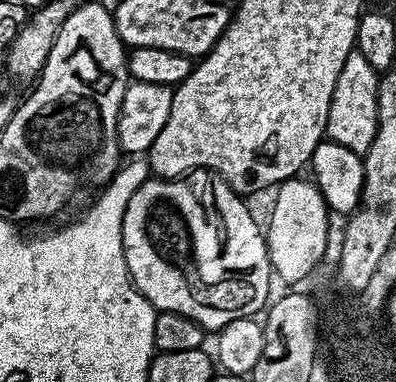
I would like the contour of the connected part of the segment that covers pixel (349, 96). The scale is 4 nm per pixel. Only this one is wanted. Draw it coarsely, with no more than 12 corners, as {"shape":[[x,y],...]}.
{"shape":[[353,50],[337,74],[326,139],[366,154],[380,73]]}

